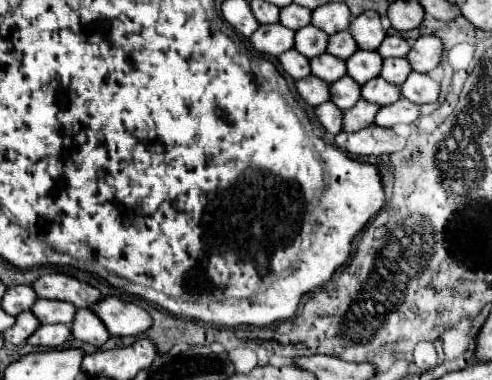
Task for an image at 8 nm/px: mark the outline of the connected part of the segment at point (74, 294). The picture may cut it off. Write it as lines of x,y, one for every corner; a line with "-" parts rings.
47,273
31,283
37,297
41,299
59,299
73,303
75,307
89,307
91,303
101,299
99,289
69,277
65,273

